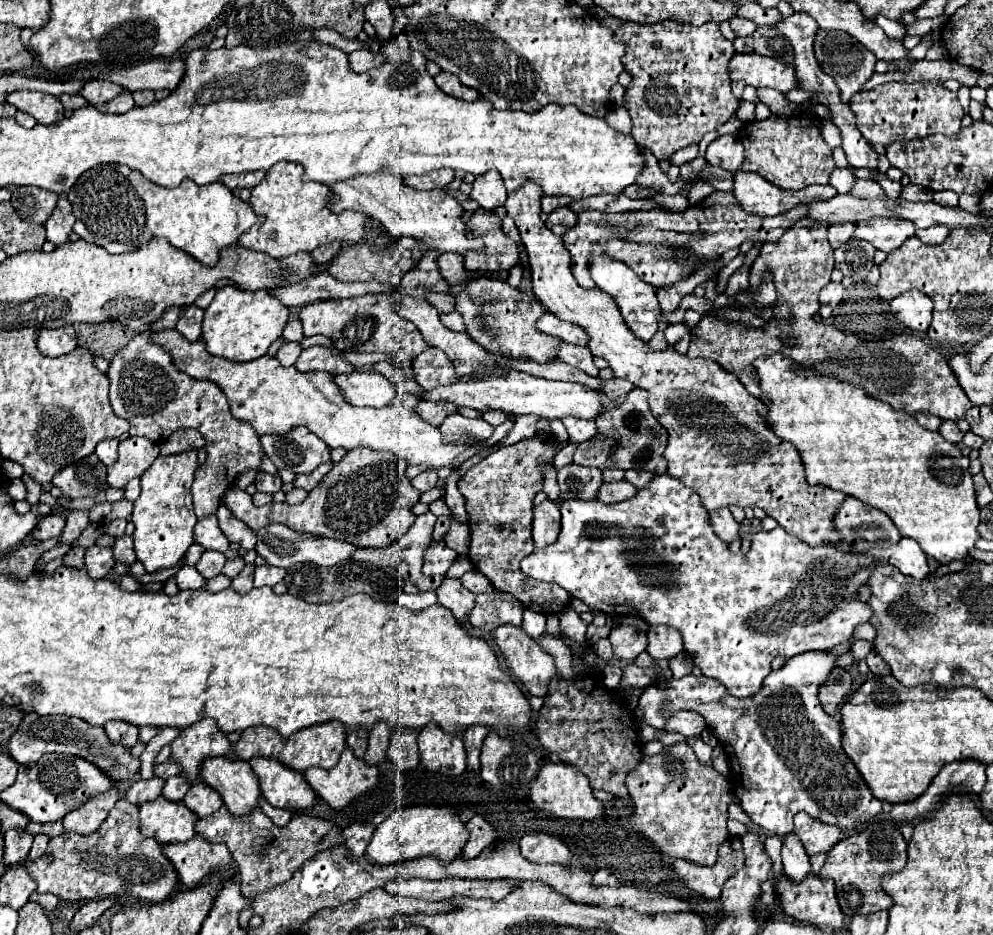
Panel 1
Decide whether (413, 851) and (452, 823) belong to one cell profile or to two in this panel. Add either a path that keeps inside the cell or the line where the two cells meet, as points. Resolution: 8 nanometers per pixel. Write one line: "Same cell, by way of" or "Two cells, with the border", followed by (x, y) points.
Same cell, by way of (416, 846)

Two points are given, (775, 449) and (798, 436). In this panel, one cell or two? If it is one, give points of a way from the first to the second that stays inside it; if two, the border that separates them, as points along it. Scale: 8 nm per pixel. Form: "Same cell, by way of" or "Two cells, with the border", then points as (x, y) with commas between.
Two cells, with the border (763, 413), (765, 424), (768, 424), (769, 428), (781, 440), (792, 444), (793, 448), (796, 448), (796, 451), (800, 454), (806, 478)

